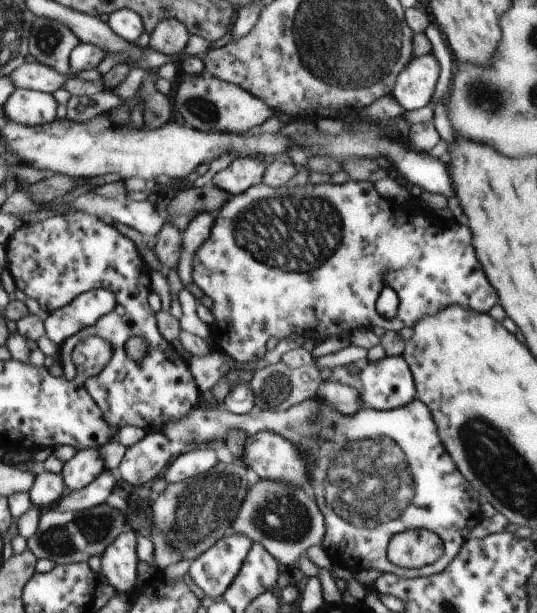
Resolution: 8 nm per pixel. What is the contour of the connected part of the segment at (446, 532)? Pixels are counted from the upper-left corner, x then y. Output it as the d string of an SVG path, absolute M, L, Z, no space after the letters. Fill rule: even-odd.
M417 397L405 406L391 410L374 410L366 405L354 415L340 415L318 399L309 398L286 411L261 410L256 406L245 414L233 414L226 409L202 409L194 407L184 419L168 419L163 423L162 435L176 443L204 443L212 441L220 433L230 429L240 429L248 436L258 431L271 431L290 440L309 464L309 478L306 479L318 509L322 513L325 535L320 543L331 565L339 569L339 574L351 574L368 569L379 573L394 574L400 578L421 578L440 573L449 565L452 558L460 553L466 542L466 533L475 525L484 522L478 512L480 496L460 475L450 461L442 442L438 439L436 425L432 421L429 407ZM406 529L427 529L440 537L442 555L434 563L419 568L401 568L386 559L386 549L390 538Z

